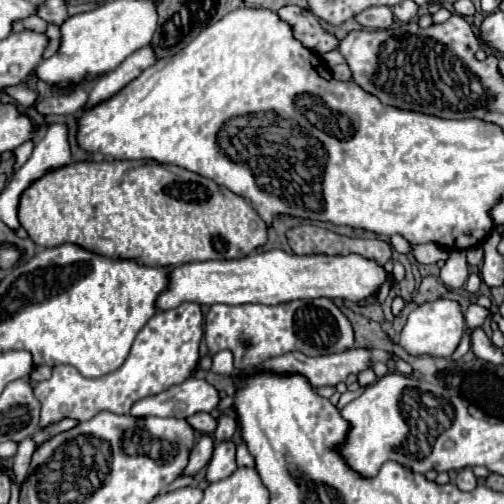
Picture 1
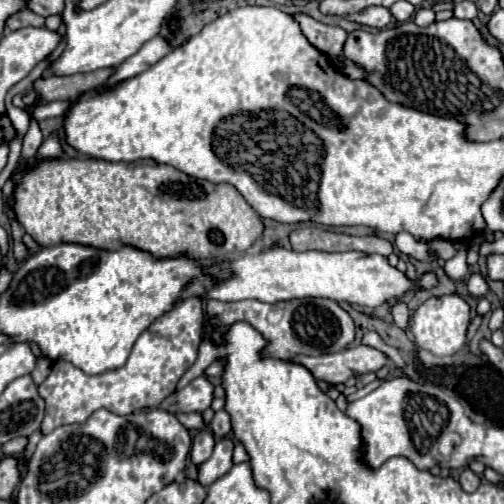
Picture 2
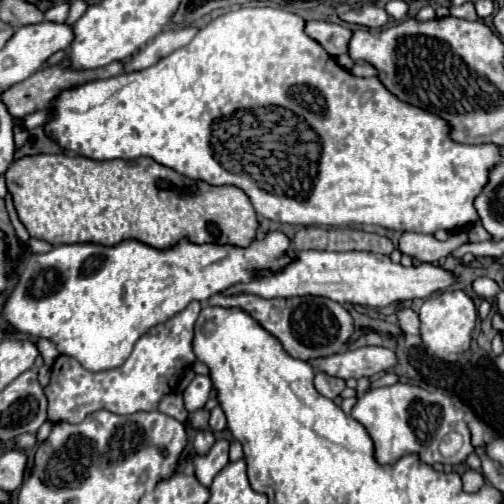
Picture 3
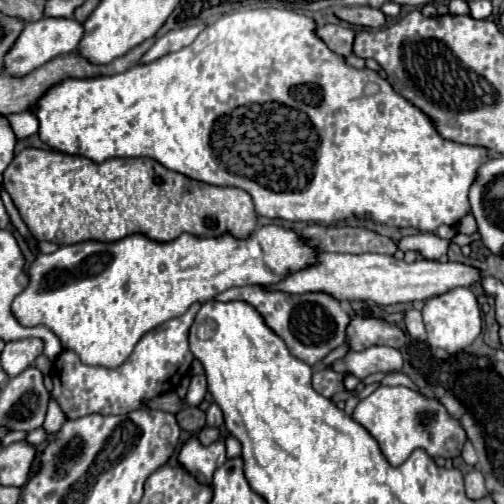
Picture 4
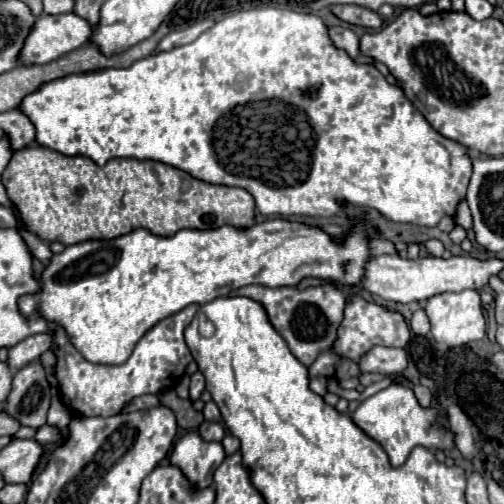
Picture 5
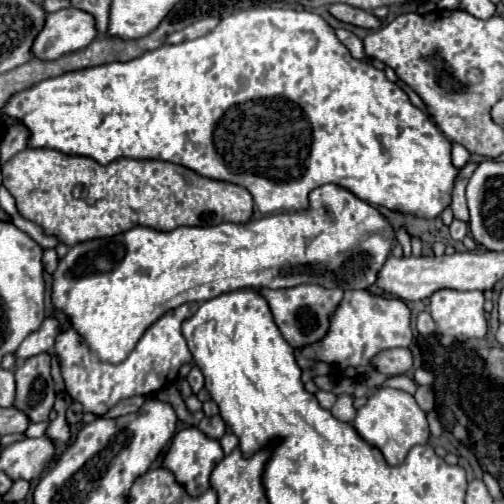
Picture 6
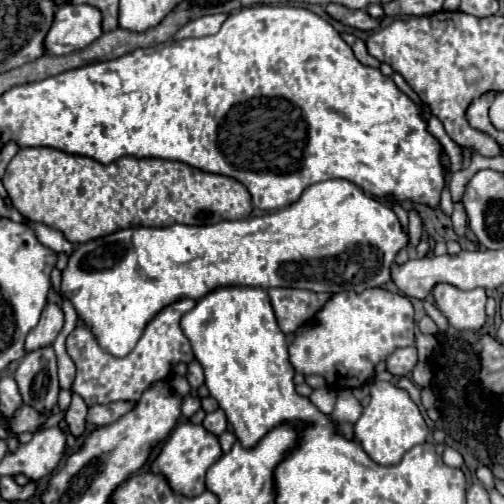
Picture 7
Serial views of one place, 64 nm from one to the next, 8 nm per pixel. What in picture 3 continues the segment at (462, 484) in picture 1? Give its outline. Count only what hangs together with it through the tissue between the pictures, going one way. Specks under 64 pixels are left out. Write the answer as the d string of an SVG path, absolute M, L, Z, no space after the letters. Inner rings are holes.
M466 470L464 476L462 476L462 484L464 484L466 492L478 492L482 488L482 484L484 484L484 478L476 470Z

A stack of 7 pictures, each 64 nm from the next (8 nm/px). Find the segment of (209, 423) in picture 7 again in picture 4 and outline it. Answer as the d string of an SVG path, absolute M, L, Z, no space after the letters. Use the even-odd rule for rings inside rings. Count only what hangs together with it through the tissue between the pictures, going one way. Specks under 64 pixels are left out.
M206 426L206 428L202 428L202 430L198 432L198 440L200 440L202 446L208 446L208 444L216 442L218 438L220 438L218 428L210 428L210 426Z

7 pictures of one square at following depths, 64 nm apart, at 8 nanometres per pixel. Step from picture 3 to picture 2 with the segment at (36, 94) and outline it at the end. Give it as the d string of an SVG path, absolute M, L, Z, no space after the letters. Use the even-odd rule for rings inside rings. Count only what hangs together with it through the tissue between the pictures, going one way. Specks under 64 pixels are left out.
M110 68L86 72L86 74L72 74L72 76L48 76L36 80L36 92L42 94L40 104L52 100L74 100L84 92L96 90L108 76L112 74Z

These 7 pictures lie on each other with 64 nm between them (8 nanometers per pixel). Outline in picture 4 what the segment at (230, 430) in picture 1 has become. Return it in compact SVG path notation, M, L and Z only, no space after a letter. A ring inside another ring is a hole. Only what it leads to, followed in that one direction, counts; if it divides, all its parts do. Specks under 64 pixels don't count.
M212 404L212 406L208 408L206 416L208 416L208 426L222 428L222 424L224 424L224 416L222 416L222 410L220 410L216 404Z

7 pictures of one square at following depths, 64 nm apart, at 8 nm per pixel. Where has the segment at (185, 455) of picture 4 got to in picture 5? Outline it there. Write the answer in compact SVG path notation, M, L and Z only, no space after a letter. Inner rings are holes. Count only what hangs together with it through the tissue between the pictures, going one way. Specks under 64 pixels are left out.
M188 432L182 436L172 450L172 464L178 466L192 484L198 488L208 488L212 484L214 470L226 458L220 442L206 442L198 432Z

